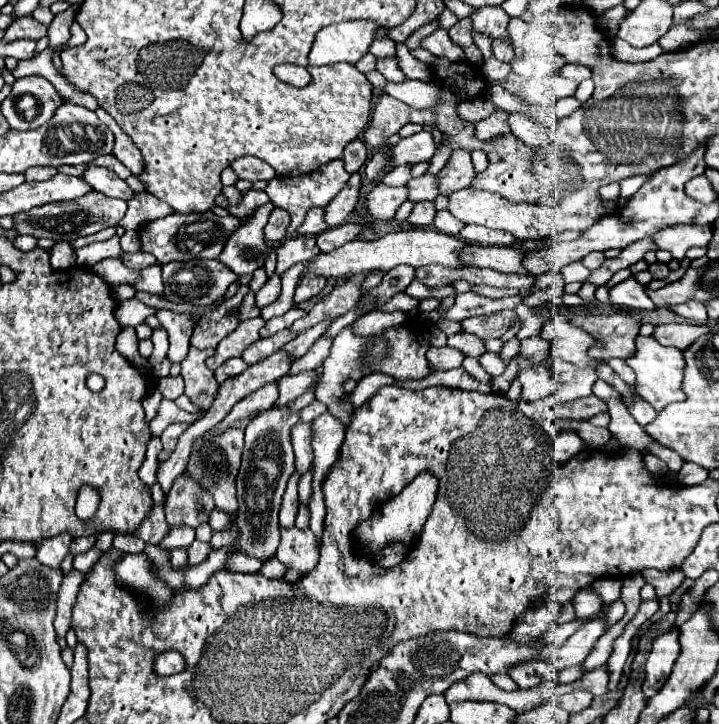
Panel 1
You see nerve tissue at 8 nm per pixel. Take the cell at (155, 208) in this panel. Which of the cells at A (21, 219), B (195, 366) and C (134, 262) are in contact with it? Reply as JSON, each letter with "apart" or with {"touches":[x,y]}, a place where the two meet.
{"A":{"touches":[124,213]},"B":"apart","C":"apart"}

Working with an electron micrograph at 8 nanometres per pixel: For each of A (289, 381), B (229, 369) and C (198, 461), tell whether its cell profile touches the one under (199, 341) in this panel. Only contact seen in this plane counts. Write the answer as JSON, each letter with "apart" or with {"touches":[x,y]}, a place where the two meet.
{"A":"apart","B":"apart","C":"apart"}

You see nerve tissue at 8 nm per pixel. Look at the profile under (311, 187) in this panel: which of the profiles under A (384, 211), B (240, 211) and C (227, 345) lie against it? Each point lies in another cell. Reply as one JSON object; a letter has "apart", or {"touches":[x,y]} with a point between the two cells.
{"A":"apart","B":{"touches":[267,195]},"C":"apart"}

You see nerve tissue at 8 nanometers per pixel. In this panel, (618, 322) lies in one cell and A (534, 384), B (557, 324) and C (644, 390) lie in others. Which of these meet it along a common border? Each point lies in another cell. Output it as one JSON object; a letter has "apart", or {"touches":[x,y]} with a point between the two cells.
{"A":"apart","B":{"touches":[589,335]},"C":{"touches":[634,347]}}

